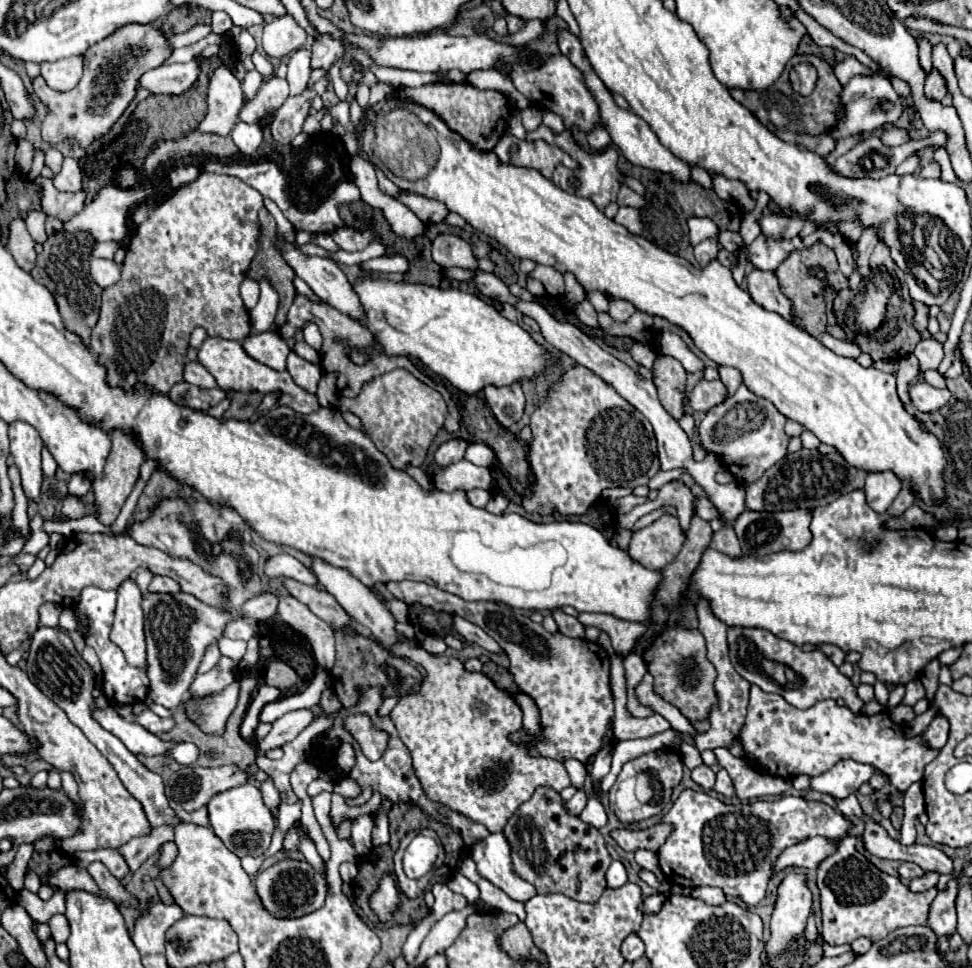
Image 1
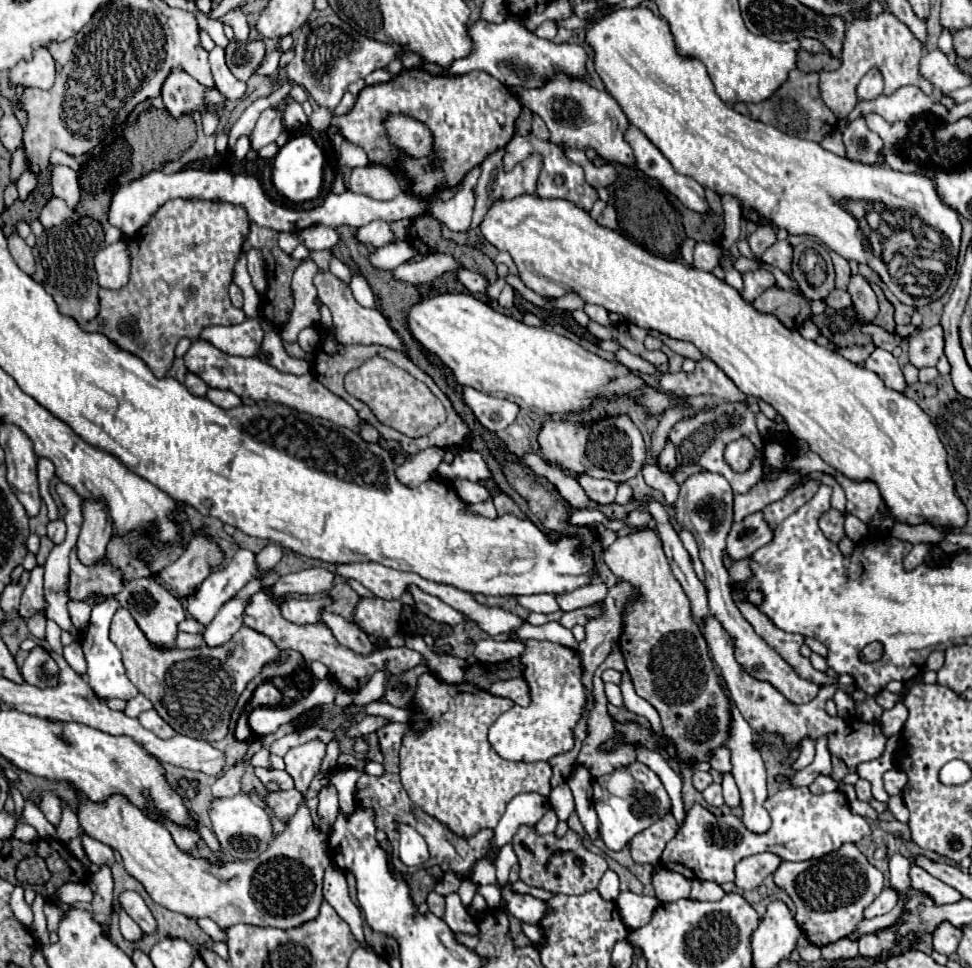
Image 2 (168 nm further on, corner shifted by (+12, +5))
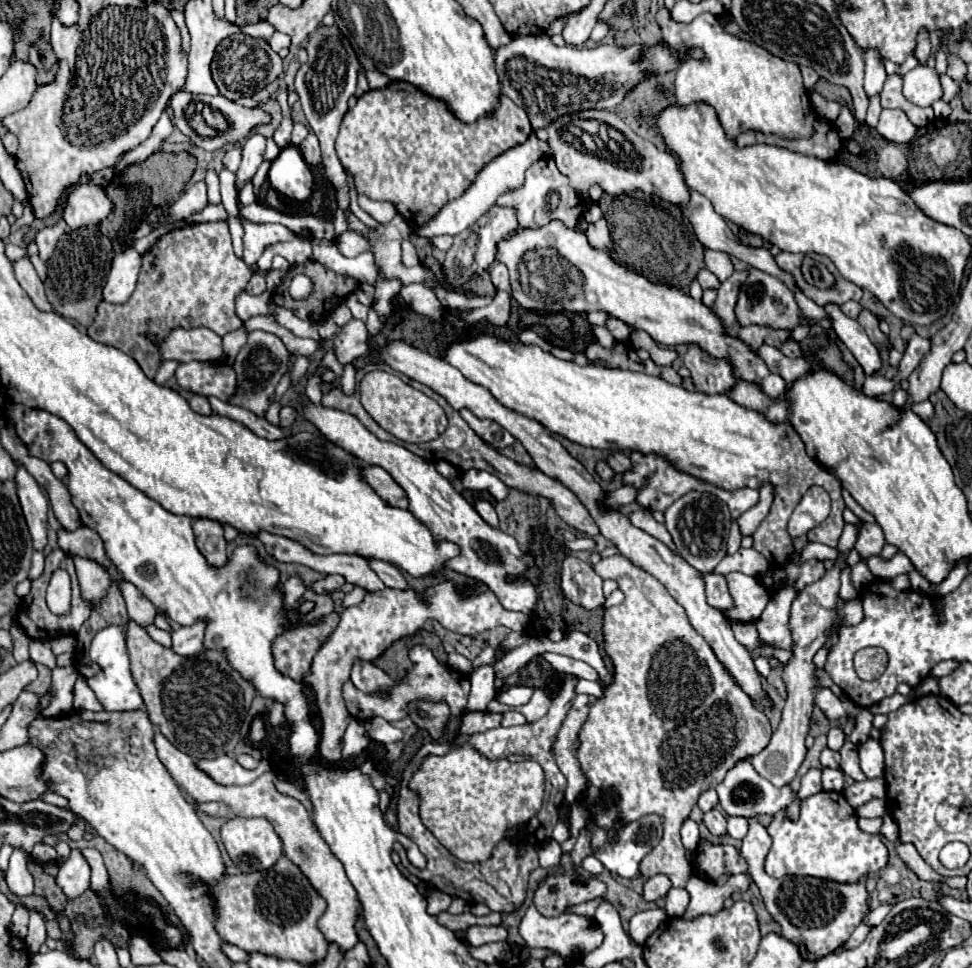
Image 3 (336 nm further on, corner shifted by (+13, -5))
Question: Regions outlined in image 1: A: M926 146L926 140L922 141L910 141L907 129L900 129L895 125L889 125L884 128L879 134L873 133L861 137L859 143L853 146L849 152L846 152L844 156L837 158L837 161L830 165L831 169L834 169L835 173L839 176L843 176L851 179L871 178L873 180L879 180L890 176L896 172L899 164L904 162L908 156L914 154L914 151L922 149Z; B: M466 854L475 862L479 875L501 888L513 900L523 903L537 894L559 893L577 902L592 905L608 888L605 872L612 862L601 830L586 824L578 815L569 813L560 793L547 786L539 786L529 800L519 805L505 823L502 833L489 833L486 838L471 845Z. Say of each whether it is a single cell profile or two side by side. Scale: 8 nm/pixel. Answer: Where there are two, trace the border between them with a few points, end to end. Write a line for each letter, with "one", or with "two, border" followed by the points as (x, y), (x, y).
A: two, border (879, 134), (879, 138), (887, 146), (895, 146), (907, 140), (909, 141)
B: two, border (502, 833), (509, 847), (512, 871), (518, 877), (528, 881), (537, 893)

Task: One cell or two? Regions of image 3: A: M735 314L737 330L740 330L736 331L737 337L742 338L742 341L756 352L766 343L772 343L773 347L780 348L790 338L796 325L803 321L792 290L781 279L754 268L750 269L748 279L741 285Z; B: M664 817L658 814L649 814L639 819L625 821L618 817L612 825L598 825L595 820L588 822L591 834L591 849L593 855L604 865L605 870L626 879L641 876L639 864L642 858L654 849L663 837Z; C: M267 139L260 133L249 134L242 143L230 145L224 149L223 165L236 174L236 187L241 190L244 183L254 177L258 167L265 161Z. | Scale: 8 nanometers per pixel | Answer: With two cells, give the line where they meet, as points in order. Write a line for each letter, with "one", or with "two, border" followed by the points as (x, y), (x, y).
A: two, border (738, 327), (756, 323), (776, 328), (789, 328), (791, 330)
B: one
C: two, border (242, 143), (242, 155), (236, 173)

